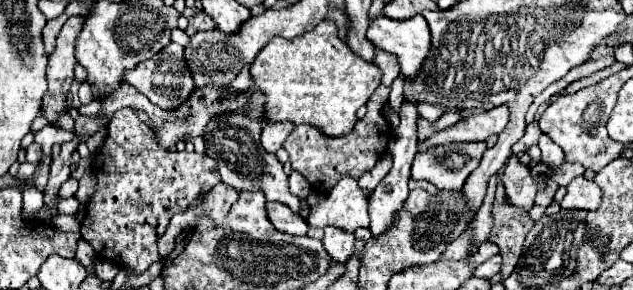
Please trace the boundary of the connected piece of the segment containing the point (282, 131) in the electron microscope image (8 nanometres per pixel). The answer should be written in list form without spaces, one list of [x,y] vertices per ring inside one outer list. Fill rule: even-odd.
[[[264,123],[262,137],[260,137],[260,143],[262,143],[264,151],[266,153],[276,153],[282,147],[282,143],[288,137],[292,127],[294,127],[292,123]]]

